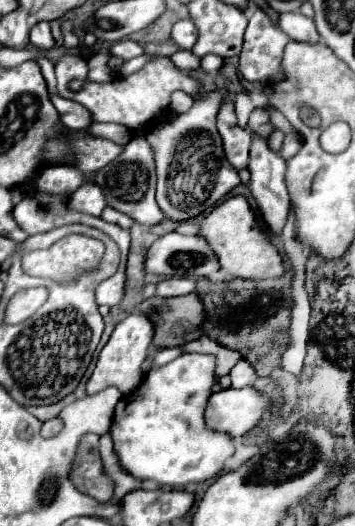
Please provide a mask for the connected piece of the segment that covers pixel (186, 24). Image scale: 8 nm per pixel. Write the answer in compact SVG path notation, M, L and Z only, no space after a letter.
M189 19L177 21L177 23L173 25L171 39L173 39L173 43L179 45L179 49L191 51L191 47L193 47L195 41L197 41L197 29L195 29L195 25L193 25Z

